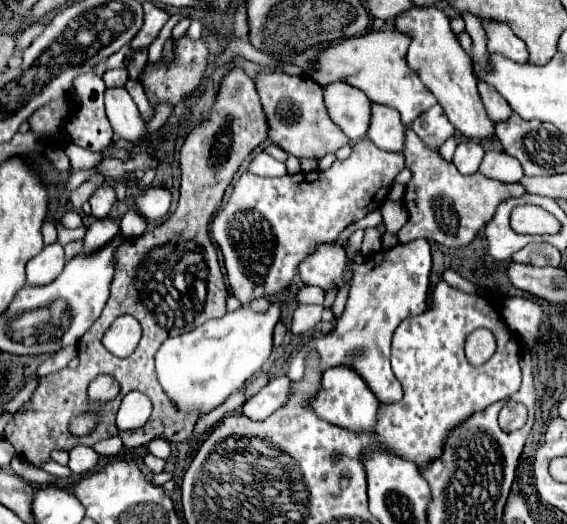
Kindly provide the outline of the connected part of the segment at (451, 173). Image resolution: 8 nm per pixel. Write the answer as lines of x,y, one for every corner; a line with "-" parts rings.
411,128
407,130
405,136
403,154
405,154
405,166
411,170
413,176
407,182
405,190
403,206
409,212
409,220
397,232
399,244
425,238
443,244
447,248
467,246
477,236
477,232
485,224
489,224
501,200
525,194
525,188
521,184
503,184
497,180
489,180
483,174
471,174
471,176
459,174
459,170
451,162
447,162
437,148
429,148
427,144
423,144
419,136
413,134

